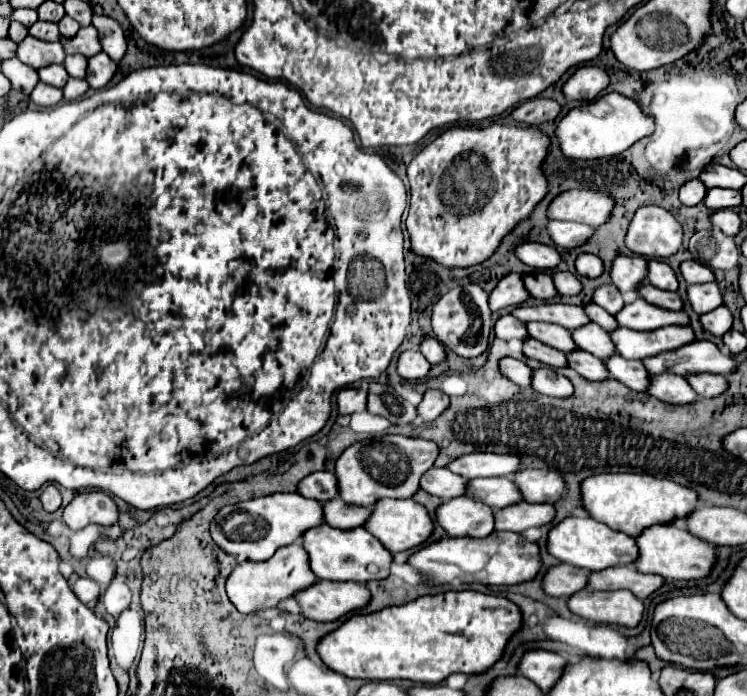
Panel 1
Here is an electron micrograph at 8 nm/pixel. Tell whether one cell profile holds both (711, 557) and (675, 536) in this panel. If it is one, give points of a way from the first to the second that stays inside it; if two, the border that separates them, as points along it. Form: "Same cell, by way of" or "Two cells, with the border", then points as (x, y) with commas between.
Same cell, by way of (694, 546)

